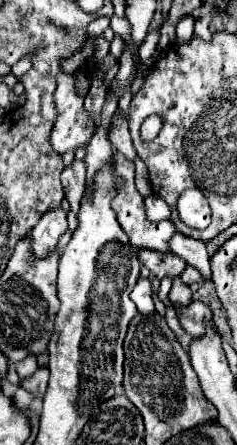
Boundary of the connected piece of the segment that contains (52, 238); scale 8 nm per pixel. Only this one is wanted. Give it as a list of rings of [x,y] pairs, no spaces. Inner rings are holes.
[[[63,209],[45,213],[39,223],[31,229],[31,255],[35,259],[45,259],[57,251],[59,237],[67,231],[67,215]]]

